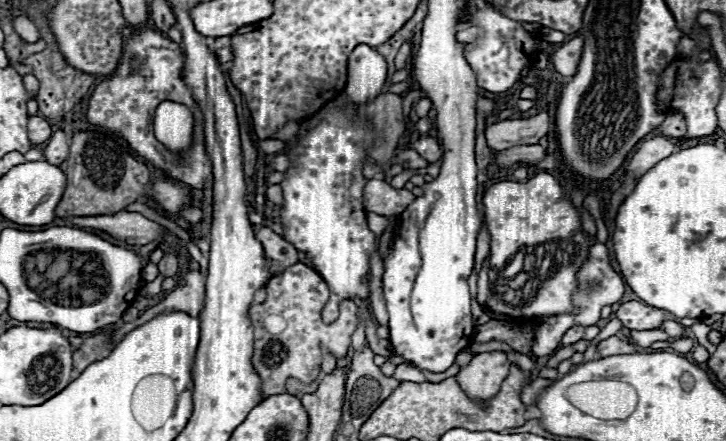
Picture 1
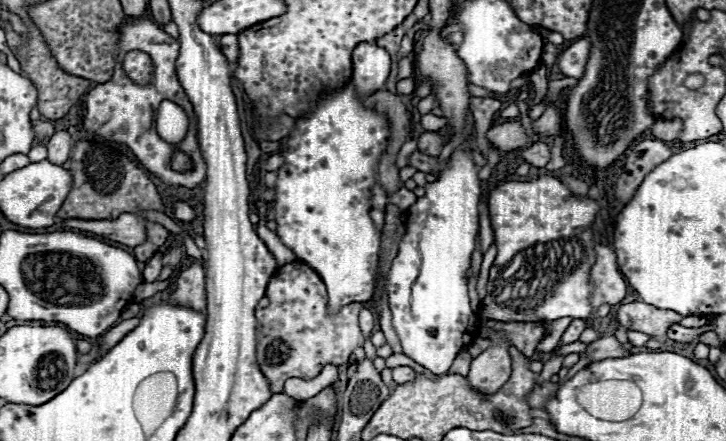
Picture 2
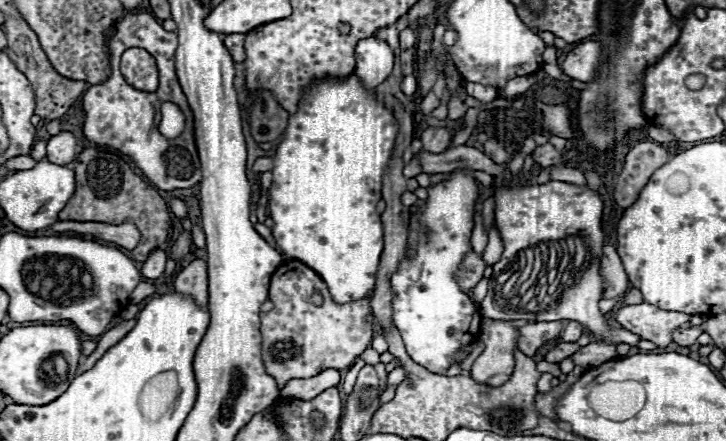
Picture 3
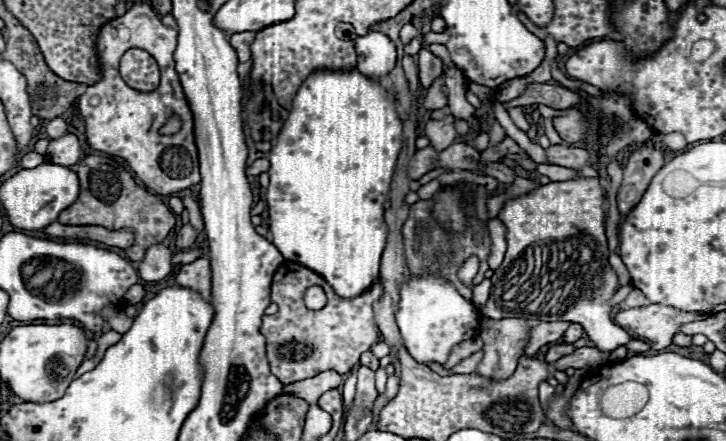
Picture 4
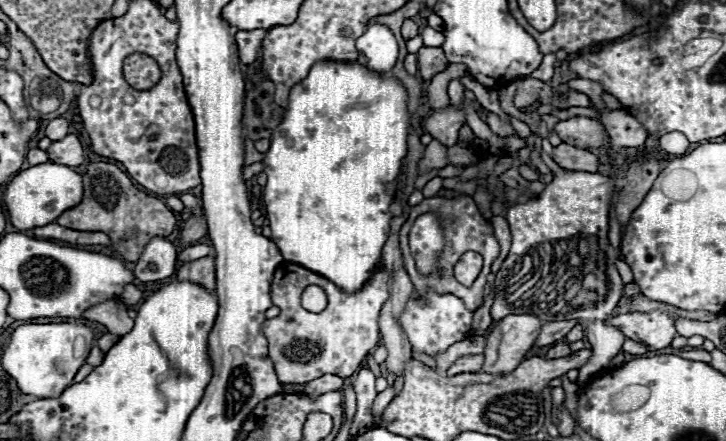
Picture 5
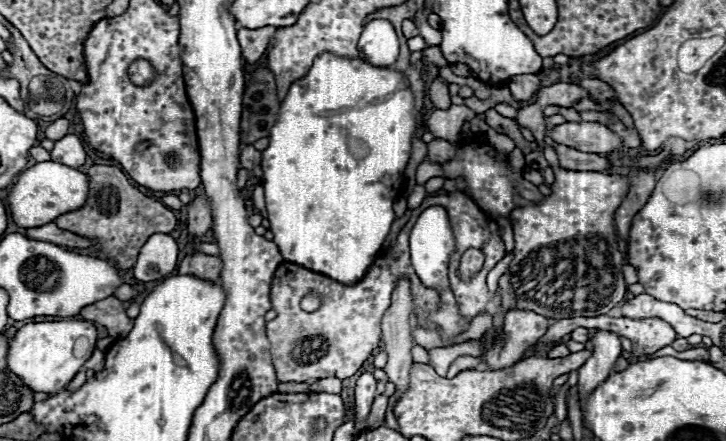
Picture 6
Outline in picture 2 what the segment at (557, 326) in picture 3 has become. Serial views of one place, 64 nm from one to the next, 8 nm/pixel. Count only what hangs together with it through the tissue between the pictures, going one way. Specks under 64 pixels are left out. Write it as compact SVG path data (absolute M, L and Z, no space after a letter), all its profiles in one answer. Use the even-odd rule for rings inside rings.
M496 322L492 330L504 332L508 336L508 342L516 346L524 356L532 356L538 342L546 334L544 322Z

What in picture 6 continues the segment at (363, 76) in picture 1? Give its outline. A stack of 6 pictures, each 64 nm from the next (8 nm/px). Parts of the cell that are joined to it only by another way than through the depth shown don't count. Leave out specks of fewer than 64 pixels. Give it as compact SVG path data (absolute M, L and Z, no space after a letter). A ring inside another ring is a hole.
M372 20L364 26L360 42L360 52L364 52L364 60L368 64L384 64L384 68L392 66L398 58L398 36L394 26L388 20Z

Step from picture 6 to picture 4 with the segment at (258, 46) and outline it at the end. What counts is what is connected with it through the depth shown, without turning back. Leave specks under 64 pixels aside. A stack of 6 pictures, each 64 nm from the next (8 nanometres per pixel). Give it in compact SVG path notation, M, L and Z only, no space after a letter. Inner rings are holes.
M240 32L240 34L230 36L230 44L232 44L232 48L236 48L240 62L250 60L250 44L252 44L254 36L256 36L256 32Z

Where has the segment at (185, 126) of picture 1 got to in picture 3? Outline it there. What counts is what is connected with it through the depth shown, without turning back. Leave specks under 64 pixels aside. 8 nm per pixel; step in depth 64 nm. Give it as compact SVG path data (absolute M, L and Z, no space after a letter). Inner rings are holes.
M172 102L162 104L162 120L160 120L158 130L162 136L168 136L168 140L184 132L184 114L180 112L180 108L176 108L176 104Z

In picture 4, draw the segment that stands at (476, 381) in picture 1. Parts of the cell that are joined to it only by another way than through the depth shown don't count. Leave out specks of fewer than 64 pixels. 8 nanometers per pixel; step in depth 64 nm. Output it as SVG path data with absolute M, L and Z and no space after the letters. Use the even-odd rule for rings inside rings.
M502 318L486 320L480 326L480 338L484 340L484 356L474 374L490 380L506 380L516 370L518 358L524 354L528 342L528 320Z

